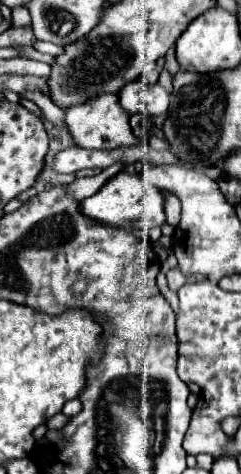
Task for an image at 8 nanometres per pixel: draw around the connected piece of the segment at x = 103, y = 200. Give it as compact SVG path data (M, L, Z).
M119 172L113 178L109 178L95 196L89 196L81 202L81 210L85 212L85 216L91 216L93 220L99 220L103 224L111 224L117 228L131 226L131 228L141 228L147 232L155 226L161 228L165 224L163 192L155 188L153 184L141 180L141 176L129 174L129 172Z

